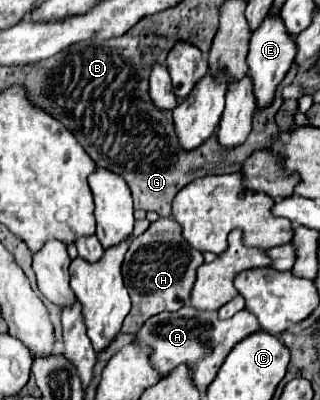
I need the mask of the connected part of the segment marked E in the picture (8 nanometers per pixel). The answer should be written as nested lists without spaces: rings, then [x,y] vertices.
[[[266,17],[264,25],[252,33],[250,39],[250,53],[248,53],[248,77],[252,79],[252,87],[254,87],[254,99],[256,99],[256,109],[266,109],[274,95],[276,95],[276,87],[280,85],[280,81],[286,77],[288,69],[292,67],[294,61],[294,51],[296,51],[296,43],[290,35],[286,35],[284,23],[280,17]]]

